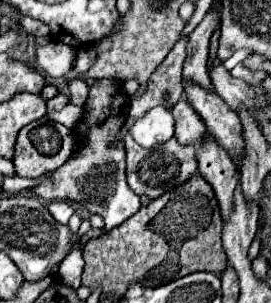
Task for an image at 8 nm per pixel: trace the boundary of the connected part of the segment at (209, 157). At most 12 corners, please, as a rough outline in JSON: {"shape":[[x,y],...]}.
{"shape":[[208,136],[198,172],[216,194],[222,222],[232,214],[240,172]]}

